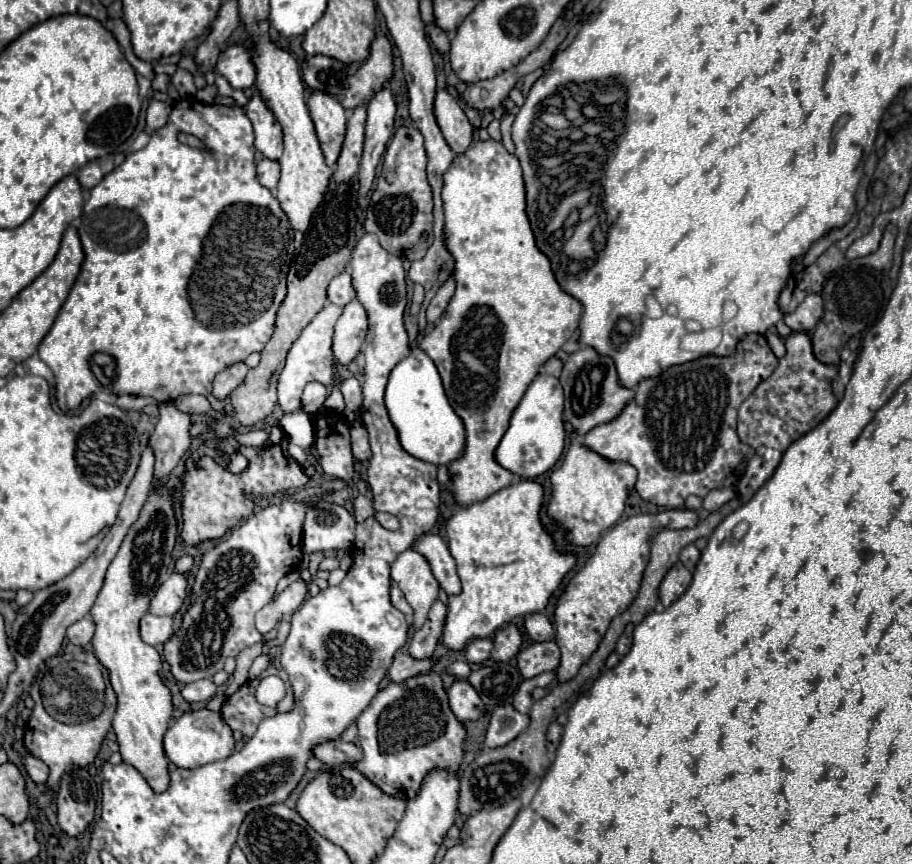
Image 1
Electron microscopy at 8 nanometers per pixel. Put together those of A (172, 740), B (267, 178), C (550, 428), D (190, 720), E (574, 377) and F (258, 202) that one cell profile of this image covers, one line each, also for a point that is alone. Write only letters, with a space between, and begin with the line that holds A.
A D
B
C
E
F

